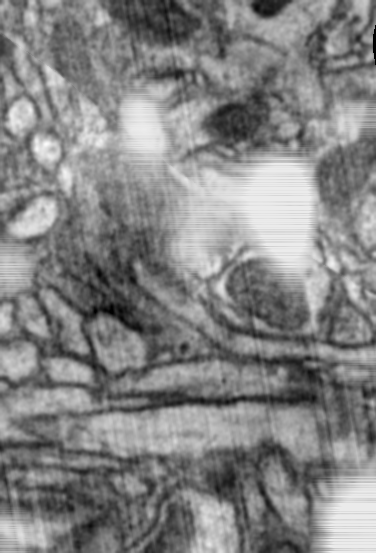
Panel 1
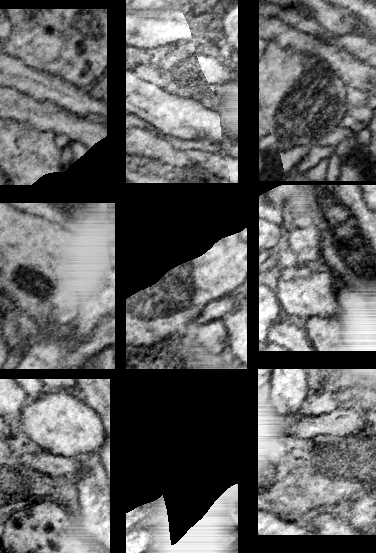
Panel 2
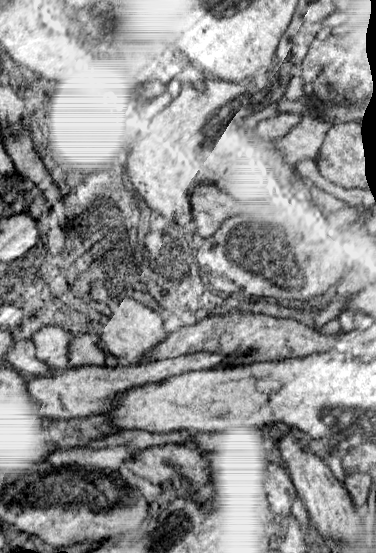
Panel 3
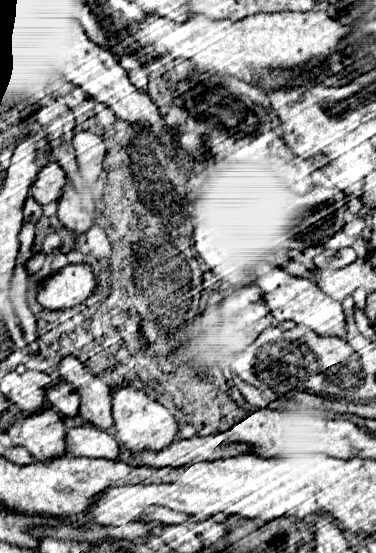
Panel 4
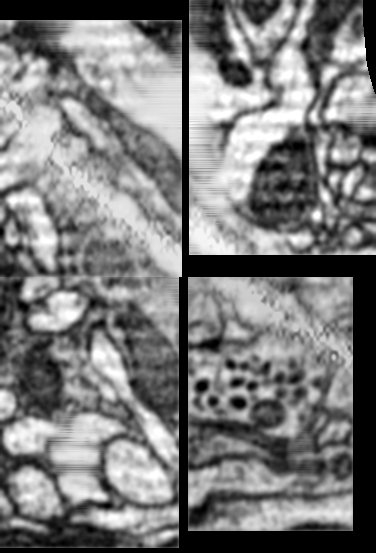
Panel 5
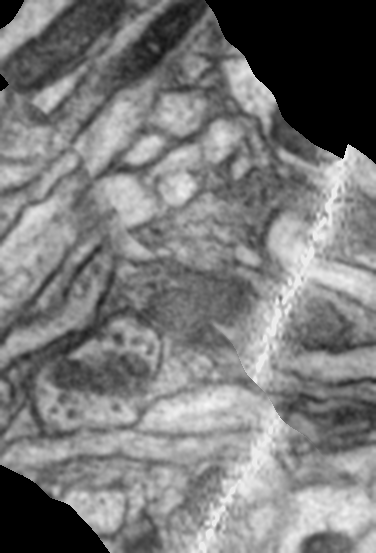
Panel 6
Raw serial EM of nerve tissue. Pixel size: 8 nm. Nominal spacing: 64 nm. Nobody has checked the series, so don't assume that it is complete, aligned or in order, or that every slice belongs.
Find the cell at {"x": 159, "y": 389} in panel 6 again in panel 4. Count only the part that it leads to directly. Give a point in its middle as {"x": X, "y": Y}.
{"x": 244, "y": 313}

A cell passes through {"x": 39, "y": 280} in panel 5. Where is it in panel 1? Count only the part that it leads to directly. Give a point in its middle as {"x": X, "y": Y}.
{"x": 3, "y": 201}

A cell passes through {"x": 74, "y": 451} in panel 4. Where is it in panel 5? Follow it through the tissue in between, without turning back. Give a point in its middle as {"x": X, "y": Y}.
{"x": 76, "y": 488}

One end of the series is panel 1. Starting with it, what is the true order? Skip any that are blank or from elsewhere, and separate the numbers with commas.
1, 4, 3, 6, 2, 5

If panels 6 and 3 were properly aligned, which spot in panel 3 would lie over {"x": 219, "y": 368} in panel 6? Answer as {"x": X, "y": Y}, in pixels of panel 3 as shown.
{"x": 153, "y": 225}

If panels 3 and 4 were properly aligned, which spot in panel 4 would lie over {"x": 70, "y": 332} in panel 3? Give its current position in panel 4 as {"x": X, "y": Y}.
{"x": 122, "y": 389}

